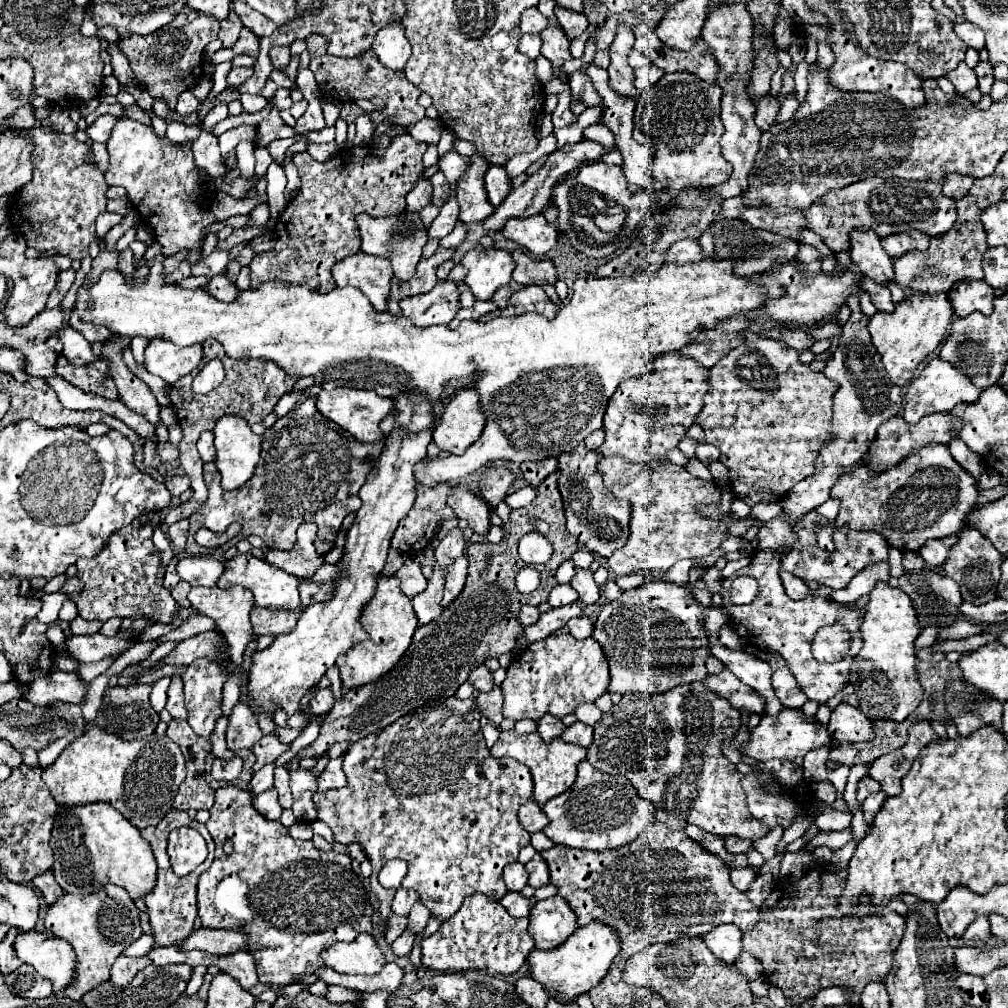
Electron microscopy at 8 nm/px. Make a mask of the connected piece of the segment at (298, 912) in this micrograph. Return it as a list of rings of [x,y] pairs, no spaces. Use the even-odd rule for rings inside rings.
[[[233,785],[223,787],[215,795],[215,803],[209,809],[211,817],[205,823],[217,849],[215,861],[201,875],[197,889],[197,907],[203,927],[209,929],[233,929],[247,935],[247,949],[255,959],[257,977],[261,983],[271,985],[279,995],[283,987],[293,985],[303,975],[313,975],[323,967],[321,951],[337,941],[353,941],[361,933],[373,935],[373,907],[367,891],[355,871],[351,869],[351,857],[343,853],[323,853],[313,847],[311,841],[299,841],[289,835],[289,829],[281,821],[265,819],[251,803],[251,793]],[[223,843],[233,843],[233,853],[223,853]]]

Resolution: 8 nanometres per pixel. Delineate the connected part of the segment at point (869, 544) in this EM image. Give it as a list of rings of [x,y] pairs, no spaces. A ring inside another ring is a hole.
[[[817,511],[809,513],[801,523],[797,523],[797,547],[793,547],[793,551],[789,551],[789,555],[783,555],[781,559],[781,569],[797,575],[801,579],[809,579],[809,581],[817,581],[819,585],[831,587],[831,589],[845,589],[849,585],[849,581],[863,571],[867,565],[873,565],[877,561],[887,561],[889,559],[889,547],[885,543],[885,539],[881,539],[879,533],[875,531],[853,531],[849,527],[843,527],[841,531],[835,529],[833,539],[837,545],[837,551],[829,553],[817,547],[817,531],[821,527],[827,525],[825,517],[819,517]]]

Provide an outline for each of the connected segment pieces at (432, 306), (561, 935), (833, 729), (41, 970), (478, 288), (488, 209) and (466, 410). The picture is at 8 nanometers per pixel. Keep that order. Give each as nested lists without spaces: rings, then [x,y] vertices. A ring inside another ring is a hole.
[[[439,281],[429,293],[405,297],[399,305],[401,313],[411,317],[417,327],[447,325],[461,309],[459,295],[461,291],[453,281]]]
[[[559,895],[537,901],[531,909],[529,921],[529,935],[533,935],[537,949],[555,949],[577,929],[573,909],[569,909]]]
[[[847,703],[833,709],[827,729],[839,743],[861,743],[875,737],[873,725],[867,721],[867,717],[857,707]]]
[[[31,929],[19,933],[13,947],[21,961],[31,963],[39,975],[53,981],[55,993],[73,981],[75,953],[65,939]]]
[[[473,249],[461,259],[461,265],[469,271],[465,283],[477,299],[491,299],[493,293],[511,281],[513,259],[505,249]]]
[[[481,155],[471,157],[471,167],[459,179],[457,185],[457,201],[459,201],[459,219],[465,223],[479,223],[485,221],[495,213],[493,205],[487,199],[485,191],[485,173],[489,169],[489,163]]]
[[[475,389],[457,391],[457,395],[443,405],[439,425],[435,427],[435,445],[453,455],[463,455],[485,429],[485,415],[481,411]]]

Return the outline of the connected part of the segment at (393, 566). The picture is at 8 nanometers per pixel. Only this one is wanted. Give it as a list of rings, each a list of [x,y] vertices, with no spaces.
[[[391,547],[391,549],[389,549],[387,563],[385,563],[385,567],[383,567],[383,573],[385,573],[385,575],[393,575],[399,567],[401,567],[401,553],[399,553],[399,551],[393,551],[393,547]]]

